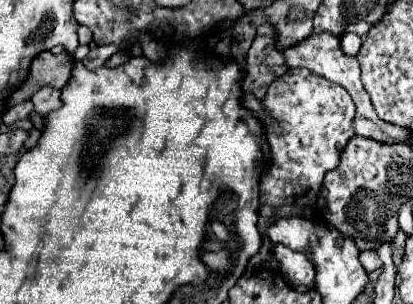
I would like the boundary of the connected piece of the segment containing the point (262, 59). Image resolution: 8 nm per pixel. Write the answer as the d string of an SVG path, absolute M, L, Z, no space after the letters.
M259 27L259 35L255 37L249 53L247 53L247 69L243 79L243 91L253 93L257 99L265 97L265 91L273 79L285 73L283 53L273 47L273 27Z

